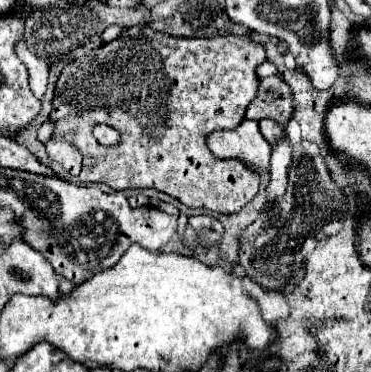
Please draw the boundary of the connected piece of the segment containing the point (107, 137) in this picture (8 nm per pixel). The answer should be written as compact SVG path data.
M97 125L93 129L93 133L95 133L95 139L99 143L105 143L105 145L113 145L113 143L119 141L119 133L113 127L109 127L109 125Z

